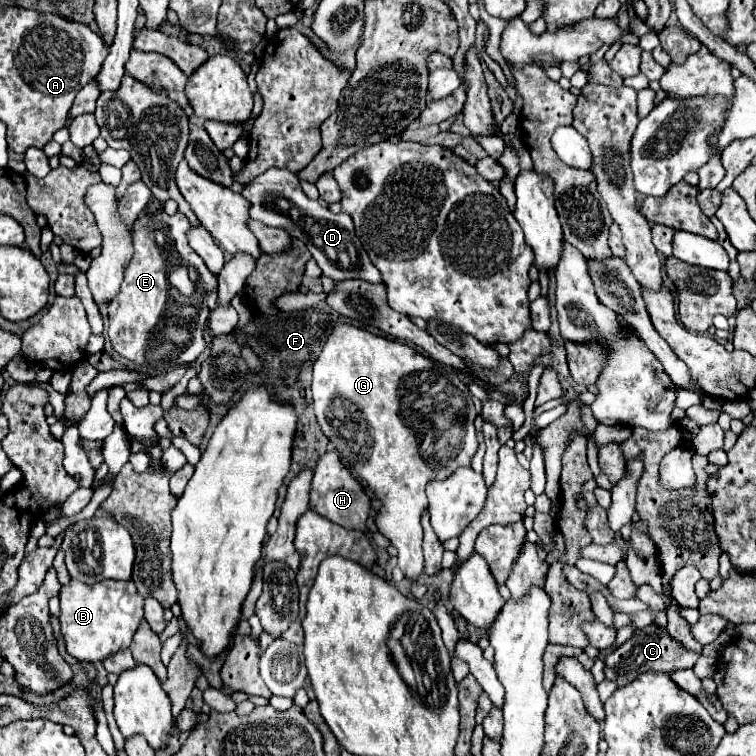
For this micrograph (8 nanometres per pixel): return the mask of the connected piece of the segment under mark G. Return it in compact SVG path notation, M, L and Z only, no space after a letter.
M347 322L335 324L319 358L313 364L313 400L321 430L335 446L343 464L367 482L379 496L383 508L375 518L377 528L399 550L399 568L409 582L417 582L423 574L423 528L421 512L427 508L425 486L429 480L443 480L459 466L469 466L479 446L475 436L475 406L469 388L459 380L453 368L431 360L419 350L399 342L375 336Z

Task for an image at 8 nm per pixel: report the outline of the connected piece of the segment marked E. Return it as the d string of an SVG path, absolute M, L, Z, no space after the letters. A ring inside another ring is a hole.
M159 210L151 216L139 216L131 228L133 258L125 268L121 292L109 304L109 340L113 350L137 366L153 372L175 370L187 362L197 360L197 356L207 348L203 336L203 328L209 318L207 300L219 284L199 254L189 246L189 228L191 224L181 212L169 216ZM159 238L165 240L163 246L159 244ZM181 266L189 274L189 286L185 290L171 282L173 270ZM189 300L197 304L191 304ZM169 322L179 322L181 338L175 328L169 328Z

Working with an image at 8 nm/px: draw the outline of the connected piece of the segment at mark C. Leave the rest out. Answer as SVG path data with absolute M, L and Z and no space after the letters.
M649 624L645 628L637 628L633 638L629 638L613 654L605 658L605 664L607 664L605 676L607 680L615 680L619 686L625 686L643 672L673 672L679 668L693 668L699 656L701 654L691 652L689 648L683 648L683 644L675 644L675 640L667 636L667 630L659 628L657 624Z

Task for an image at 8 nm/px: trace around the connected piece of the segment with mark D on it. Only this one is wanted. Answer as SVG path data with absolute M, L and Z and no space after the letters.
M271 168L265 174L251 180L251 184L245 186L247 200L251 202L251 218L259 220L267 226L283 228L291 236L303 240L303 244L309 248L311 256L317 260L319 268L323 270L323 276L343 282L349 278L361 278L367 282L381 282L379 270L371 264L367 252L363 250L351 216L345 212L333 214L329 208L321 206L319 200L311 200L303 194L299 186L297 174L281 168Z

